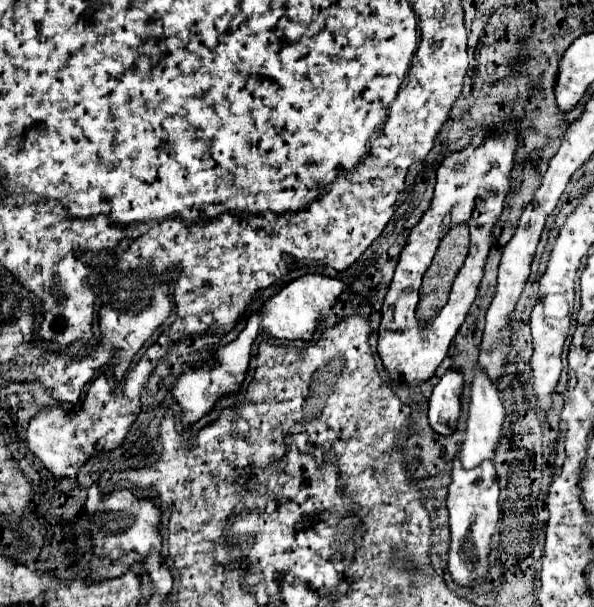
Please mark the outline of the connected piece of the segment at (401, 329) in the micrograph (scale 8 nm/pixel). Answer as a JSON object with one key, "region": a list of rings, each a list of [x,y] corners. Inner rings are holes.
{"region":[[[515,122],[505,124],[505,132],[499,136],[479,134],[473,138],[473,144],[461,152],[449,154],[439,170],[435,194],[429,210],[423,214],[419,224],[411,230],[407,244],[399,256],[399,264],[395,268],[395,276],[387,290],[383,308],[381,308],[381,326],[377,352],[383,360],[385,370],[389,372],[393,382],[405,382],[409,386],[417,386],[423,380],[429,380],[437,366],[447,356],[449,344],[455,338],[459,326],[465,320],[469,306],[477,296],[479,282],[483,278],[483,266],[491,248],[491,228],[503,210],[503,200],[509,192],[509,176],[513,170],[513,154],[517,148],[517,128]],[[457,224],[467,224],[471,242],[465,264],[455,276],[449,302],[443,306],[437,318],[423,324],[415,316],[415,306],[419,302],[419,286],[425,270],[435,256],[435,250],[441,238]]]}

